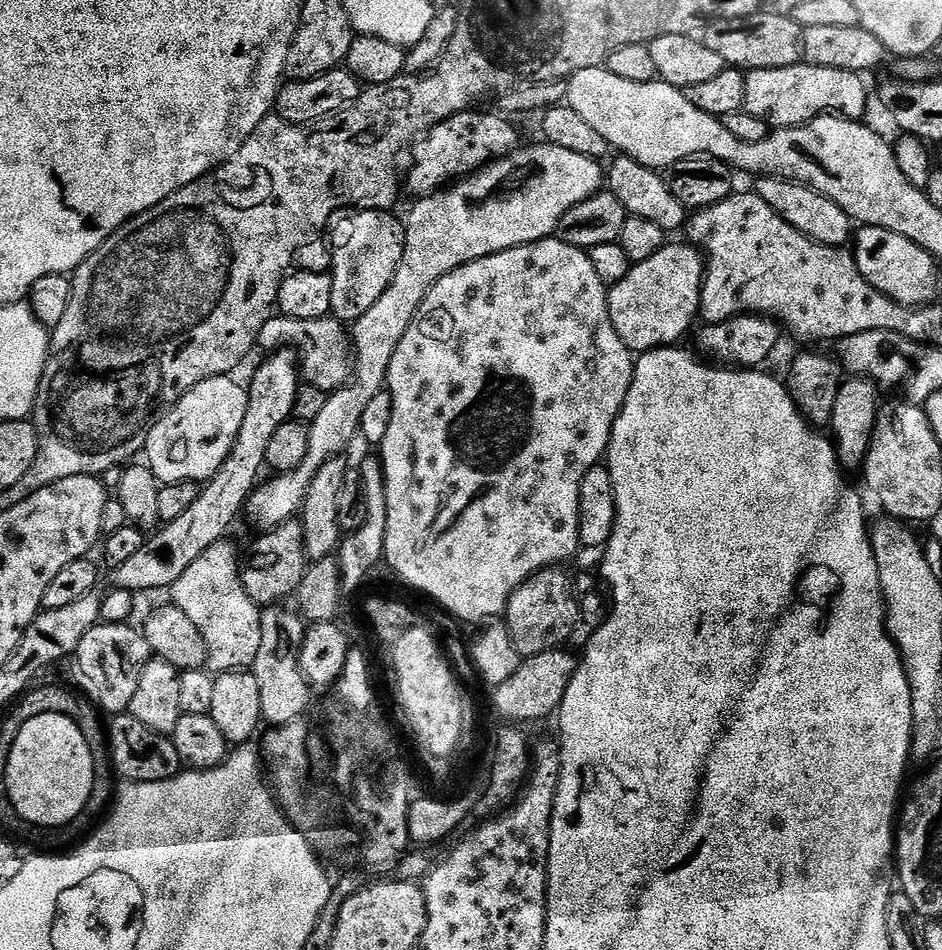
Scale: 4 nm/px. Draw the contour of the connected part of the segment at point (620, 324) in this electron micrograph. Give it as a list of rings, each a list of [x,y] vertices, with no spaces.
[[[666,264],[633,265],[627,278],[609,289],[611,324],[633,353],[676,343],[695,325],[695,316],[672,316],[672,270]]]

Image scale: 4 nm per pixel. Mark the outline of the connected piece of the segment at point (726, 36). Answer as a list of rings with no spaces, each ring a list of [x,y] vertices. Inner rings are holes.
[[[759,12],[741,20],[725,20],[722,27],[712,26],[707,29],[706,43],[714,54],[722,54],[729,69],[743,70],[778,70],[778,66],[794,66],[805,59],[805,29],[791,15],[783,12]]]

